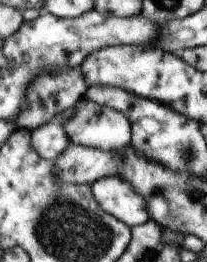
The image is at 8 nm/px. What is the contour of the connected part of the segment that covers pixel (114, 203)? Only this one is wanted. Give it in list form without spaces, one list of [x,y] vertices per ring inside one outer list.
[[[109,176],[94,181],[89,187],[100,208],[126,226],[132,228],[149,221],[146,201],[133,191],[128,181]]]

